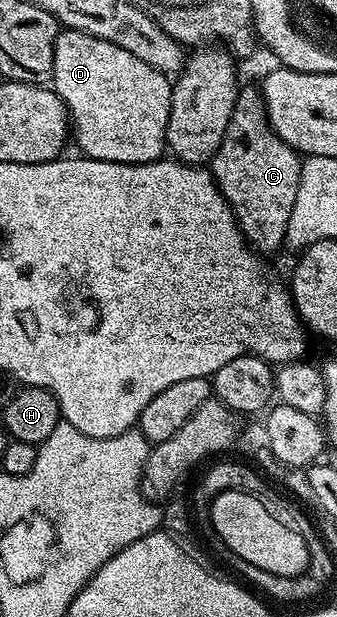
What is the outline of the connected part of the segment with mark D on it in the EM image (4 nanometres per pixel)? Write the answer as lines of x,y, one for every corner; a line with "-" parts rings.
64,29
55,41
50,81
59,99
67,106
73,142
83,149
80,151
86,157
106,162
124,162
130,166
142,162
158,162
164,157
173,85
168,75
157,72
157,68
149,68
145,60
137,60
133,52
125,52
125,48
109,44
109,40
97,40
97,36

